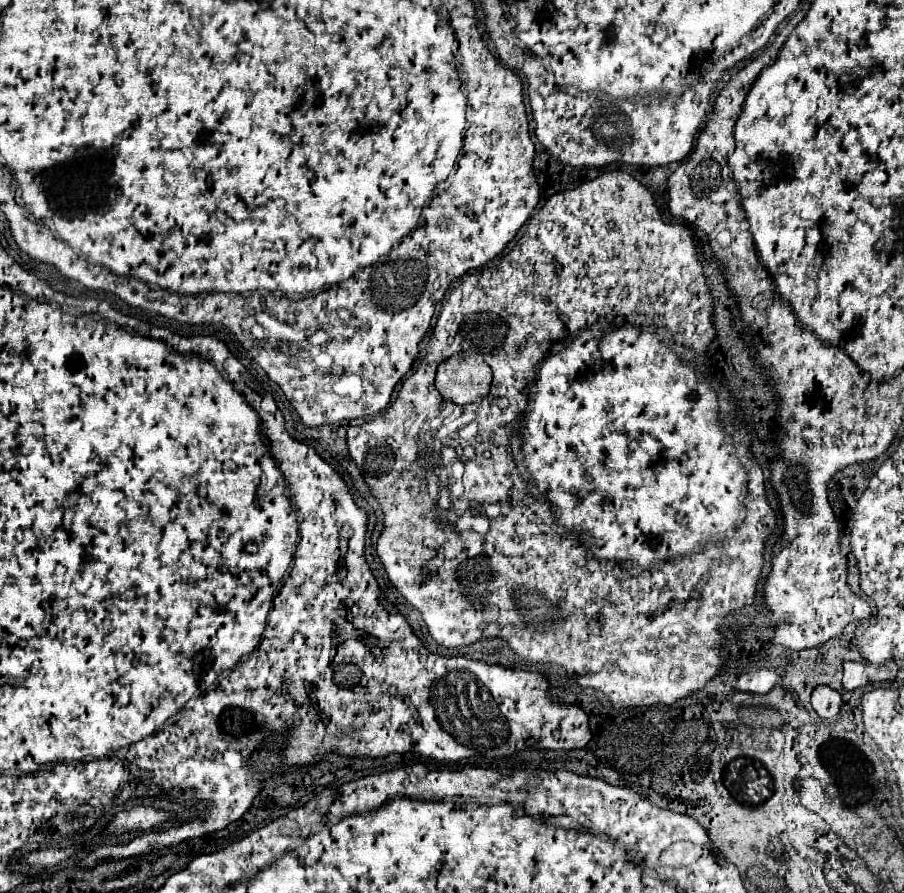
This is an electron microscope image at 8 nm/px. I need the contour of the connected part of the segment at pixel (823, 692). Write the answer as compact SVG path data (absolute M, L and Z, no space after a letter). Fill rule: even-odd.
M818 685L812 691L812 707L822 719L832 719L842 709L842 697L838 687L832 685Z

